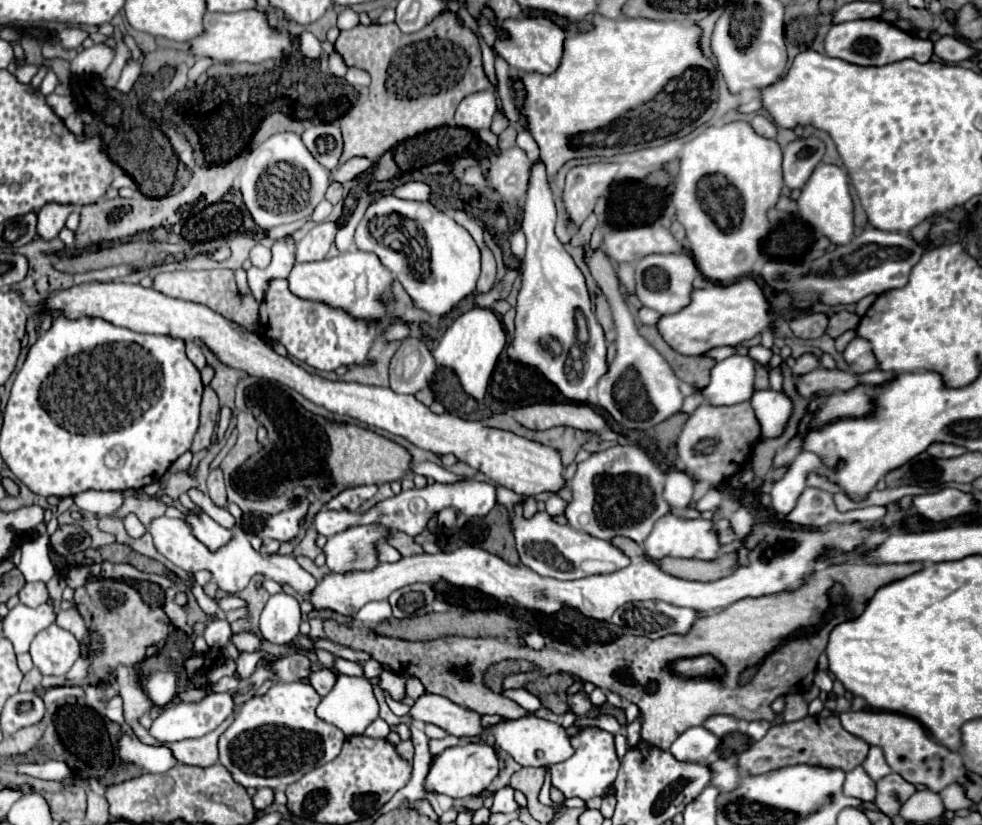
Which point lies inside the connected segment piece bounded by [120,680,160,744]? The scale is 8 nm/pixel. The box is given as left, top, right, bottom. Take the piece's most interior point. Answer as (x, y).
(136, 704)

